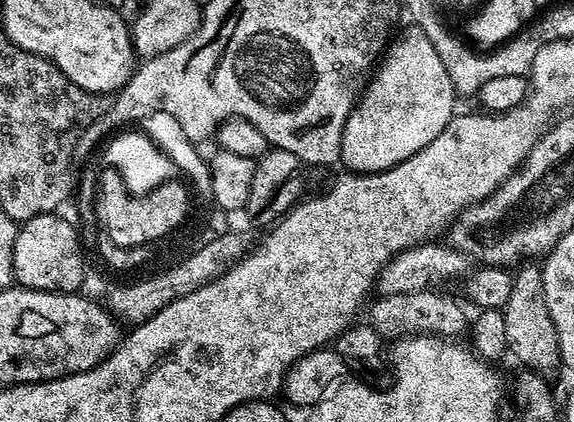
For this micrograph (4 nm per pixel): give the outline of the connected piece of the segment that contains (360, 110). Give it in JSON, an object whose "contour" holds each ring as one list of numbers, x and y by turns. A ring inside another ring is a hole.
{"contour":[[408,26,409,29,388,46,385,54,380,58,365,90,360,94,355,108,349,113,345,121,345,129,341,133,341,153,339,158,342,166,351,173,370,173,373,171,388,171,389,168,397,166,401,161,413,157,445,125,449,125,451,116,456,114,457,96,455,86,441,62,437,57,437,49,433,49,433,41,425,37,425,33,417,26]]}

